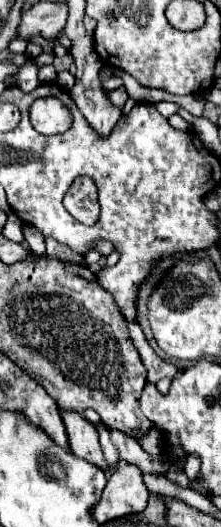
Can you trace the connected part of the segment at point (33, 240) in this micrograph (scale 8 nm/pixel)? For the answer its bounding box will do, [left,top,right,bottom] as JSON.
[23,226,45,254]

